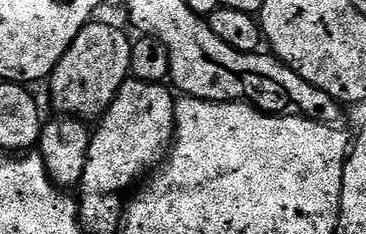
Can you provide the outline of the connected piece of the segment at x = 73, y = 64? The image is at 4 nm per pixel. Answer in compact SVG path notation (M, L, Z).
M98 22L87 23L82 32L70 42L70 48L64 57L60 57L48 80L50 99L55 107L53 110L83 121L94 121L103 115L108 105L112 105L120 85L131 78L131 36L126 36L118 27Z

